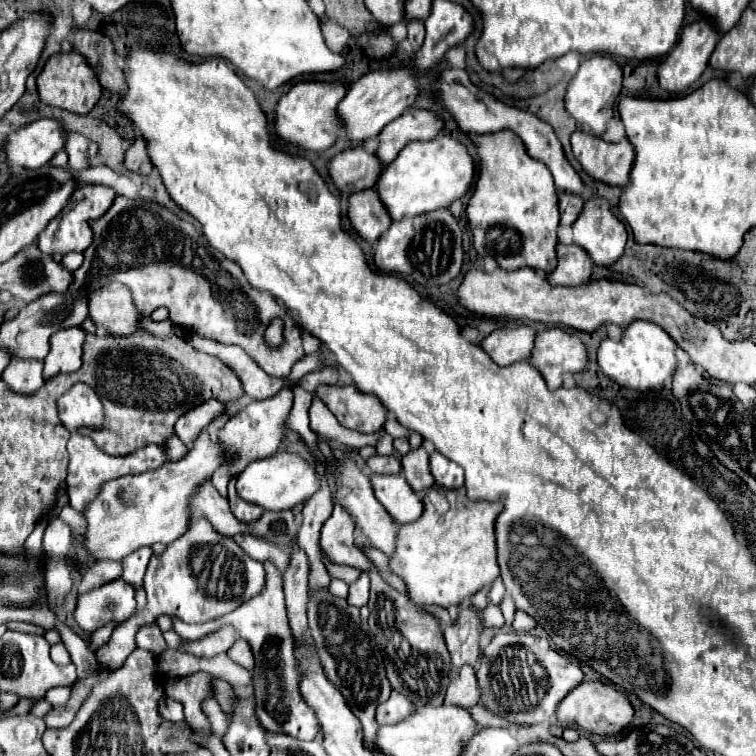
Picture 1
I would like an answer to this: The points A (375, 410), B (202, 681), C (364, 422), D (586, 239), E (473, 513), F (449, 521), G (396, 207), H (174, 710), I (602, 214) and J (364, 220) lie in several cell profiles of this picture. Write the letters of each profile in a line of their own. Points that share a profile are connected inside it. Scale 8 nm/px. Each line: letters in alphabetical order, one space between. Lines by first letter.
A C
B
D I
E F
G
H
J

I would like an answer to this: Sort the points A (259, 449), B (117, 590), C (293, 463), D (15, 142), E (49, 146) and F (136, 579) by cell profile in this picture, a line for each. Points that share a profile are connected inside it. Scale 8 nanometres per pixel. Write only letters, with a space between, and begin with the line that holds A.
A
B
C
D E
F

